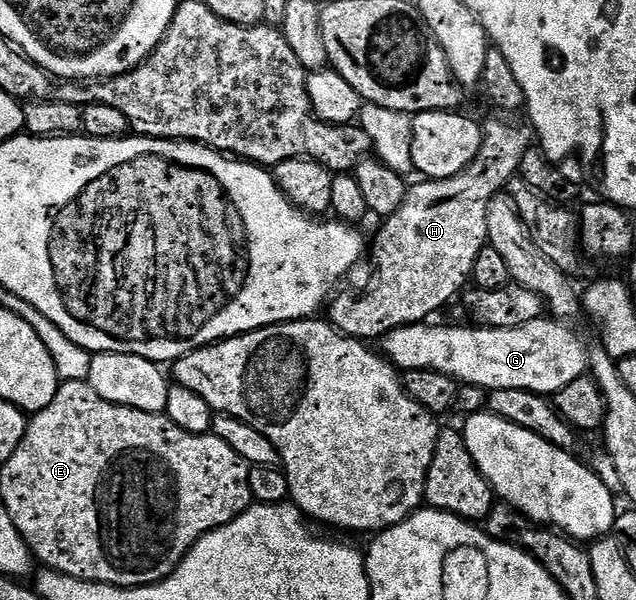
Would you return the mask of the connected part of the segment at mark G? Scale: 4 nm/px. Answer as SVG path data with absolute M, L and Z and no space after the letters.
M542 319L535 323L527 323L523 327L510 329L460 329L457 325L404 325L391 331L383 338L383 353L398 370L430 369L443 371L443 375L451 375L461 385L478 385L481 389L526 389L532 393L555 395L567 383L575 383L575 379L586 376L589 369L590 350L585 349L581 337L573 329L568 329L561 319Z

